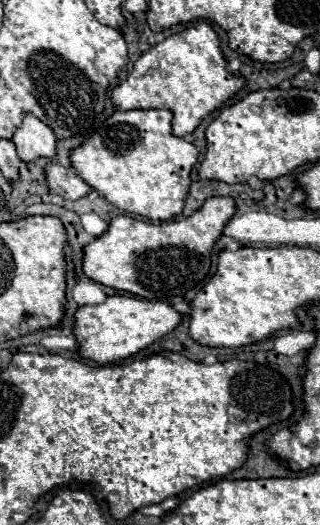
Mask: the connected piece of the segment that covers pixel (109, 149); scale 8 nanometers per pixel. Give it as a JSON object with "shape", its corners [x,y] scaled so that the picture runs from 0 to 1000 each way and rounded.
{"shape":[[[359,210],[328,240],[222,286],[222,316],[359,396],[478,423],[566,408],[616,282],[534,255],[534,210]]]}

